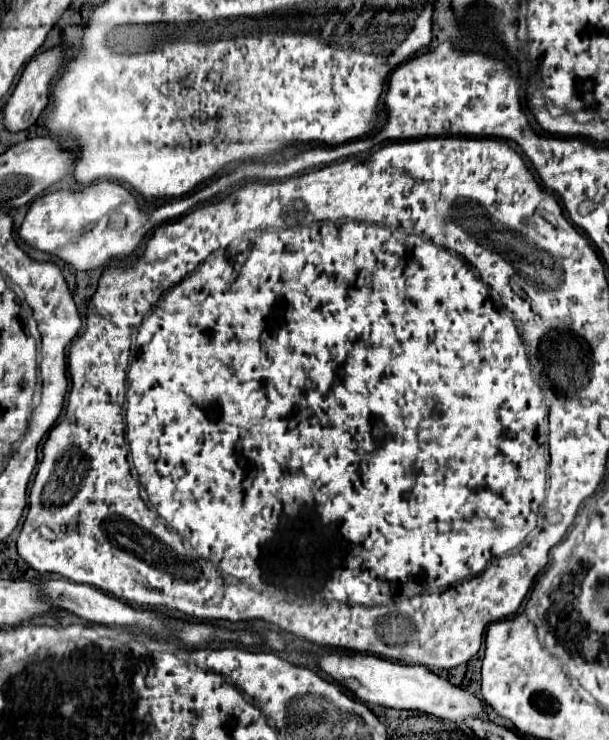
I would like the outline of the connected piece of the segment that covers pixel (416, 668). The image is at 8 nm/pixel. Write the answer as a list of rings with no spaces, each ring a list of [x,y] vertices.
[[[327,653],[319,659],[319,667],[363,703],[395,709],[415,709],[455,723],[461,723],[469,717],[481,717],[483,721],[489,721],[489,715],[479,697],[475,697],[463,687],[449,683],[447,679],[435,675],[423,665],[403,665],[373,655],[349,657],[349,653]]]

